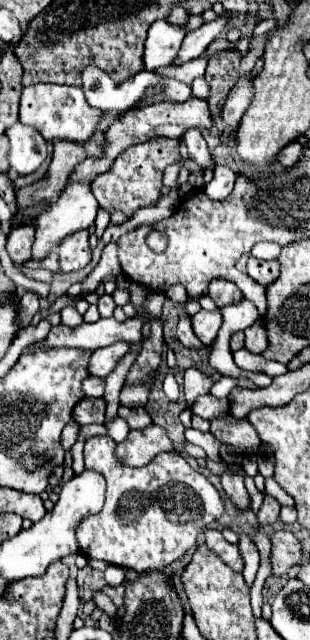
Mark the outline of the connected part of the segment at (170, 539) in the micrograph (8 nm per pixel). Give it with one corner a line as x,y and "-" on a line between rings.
107,435
91,437
85,441
85,469
103,473
107,481
107,497
105,505
97,515
91,515
81,521
77,527
77,541
81,551
91,559
109,561
113,565
133,569
137,573
145,573
151,569
163,569
173,561
181,559
187,549
195,545
197,533
209,523
217,521
225,515
225,503
219,491
211,485
211,481
195,471
179,453
169,451
157,455
145,467
127,467
115,461
115,441

